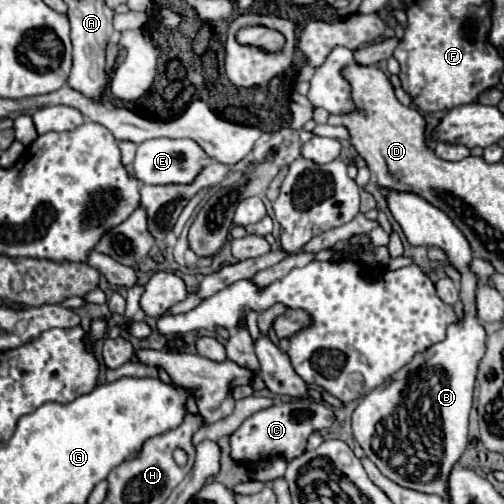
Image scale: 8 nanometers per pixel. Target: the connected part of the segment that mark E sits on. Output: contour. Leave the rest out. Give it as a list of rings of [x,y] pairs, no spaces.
[[[157,138],[139,144],[133,168],[135,168],[135,178],[139,178],[143,184],[189,184],[193,182],[193,178],[199,174],[201,166],[207,160],[209,158],[205,156],[205,152],[193,140]]]

